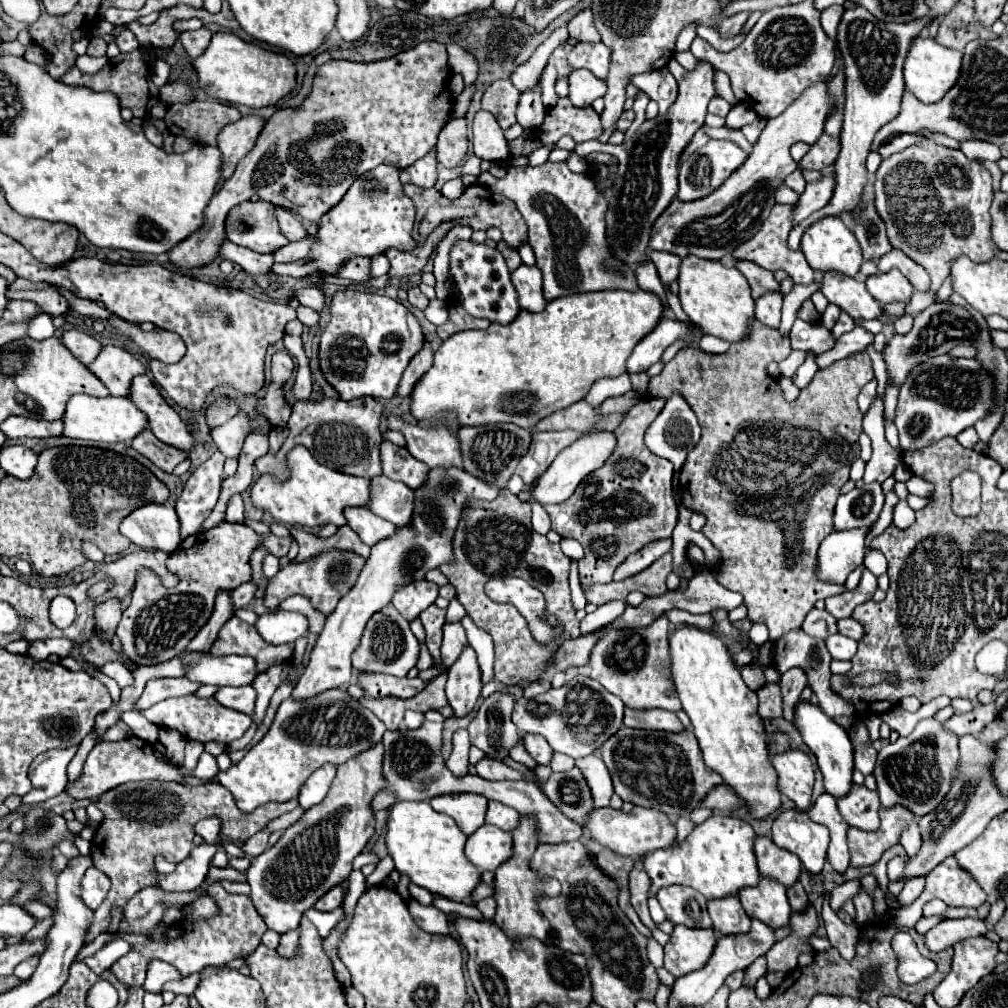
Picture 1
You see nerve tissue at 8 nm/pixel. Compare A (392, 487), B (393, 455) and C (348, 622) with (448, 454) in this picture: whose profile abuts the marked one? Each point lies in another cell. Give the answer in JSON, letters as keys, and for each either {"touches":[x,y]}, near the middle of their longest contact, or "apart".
{"A":"apart","B":{"touches":[416,458]},"C":{"touches":[446,467]}}

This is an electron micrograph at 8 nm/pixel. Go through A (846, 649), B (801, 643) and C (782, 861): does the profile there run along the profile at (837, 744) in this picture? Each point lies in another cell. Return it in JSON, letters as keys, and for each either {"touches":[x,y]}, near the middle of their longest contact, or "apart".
{"A":"apart","B":{"touches":[824,712]},"C":"apart"}

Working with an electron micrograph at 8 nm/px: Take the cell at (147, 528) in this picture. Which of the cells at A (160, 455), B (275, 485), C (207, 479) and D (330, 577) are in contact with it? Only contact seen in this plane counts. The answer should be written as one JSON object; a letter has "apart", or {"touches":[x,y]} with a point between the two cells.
{"A":"apart","B":"apart","C":{"touches":[178,522]},"D":"apart"}

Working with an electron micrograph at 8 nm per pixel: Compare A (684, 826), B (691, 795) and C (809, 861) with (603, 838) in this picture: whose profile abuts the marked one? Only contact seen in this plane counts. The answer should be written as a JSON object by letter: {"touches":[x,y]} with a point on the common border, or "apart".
{"A":{"touches":[675,832]},"B":{"touches":[655,809]},"C":"apart"}

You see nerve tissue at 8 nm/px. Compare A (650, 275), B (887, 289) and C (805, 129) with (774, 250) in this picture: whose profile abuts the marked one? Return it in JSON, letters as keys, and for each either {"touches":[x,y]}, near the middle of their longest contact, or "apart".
{"A":"apart","B":"apart","C":{"touches":[756,232]}}

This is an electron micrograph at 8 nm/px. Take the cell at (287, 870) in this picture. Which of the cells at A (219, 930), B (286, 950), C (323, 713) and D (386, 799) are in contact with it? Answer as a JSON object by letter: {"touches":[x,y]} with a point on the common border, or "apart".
{"A":{"touches":[258,912]},"B":{"touches":[290,930]},"C":{"touches":[359,753]},"D":{"touches":[372,800]}}

